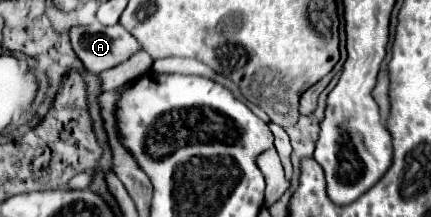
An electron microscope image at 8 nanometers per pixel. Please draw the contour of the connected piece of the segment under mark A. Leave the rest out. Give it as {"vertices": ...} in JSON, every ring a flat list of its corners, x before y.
{"vertices":[[92,23,86,27,72,27,70,41,84,67,92,73,108,71,142,51,142,45,138,45,134,35,126,33,122,25,106,27]]}

